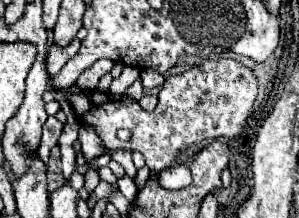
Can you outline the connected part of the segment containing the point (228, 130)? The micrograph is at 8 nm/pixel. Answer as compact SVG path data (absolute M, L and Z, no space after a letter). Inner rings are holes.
M218 59L202 61L182 75L166 77L164 87L160 89L158 105L152 113L142 111L134 99L125 95L110 95L102 91L70 94L68 88L59 90L68 93L68 102L78 117L78 123L94 127L106 149L140 151L150 171L164 171L180 151L186 151L186 147L194 143L212 141L216 137L238 137L246 125L258 85L252 71L242 63L234 59ZM118 129L130 129L132 139L120 141L116 137Z

